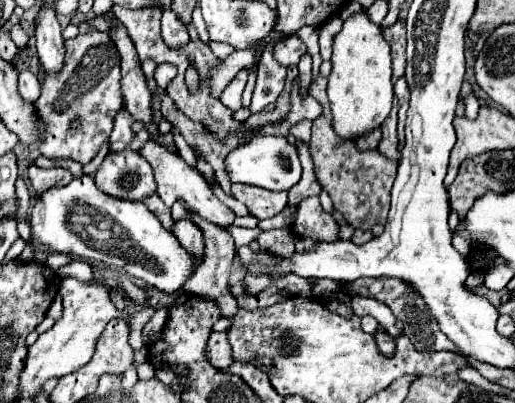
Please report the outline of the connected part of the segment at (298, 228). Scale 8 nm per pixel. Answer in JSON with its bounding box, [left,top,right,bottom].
[291,197,339,241]

